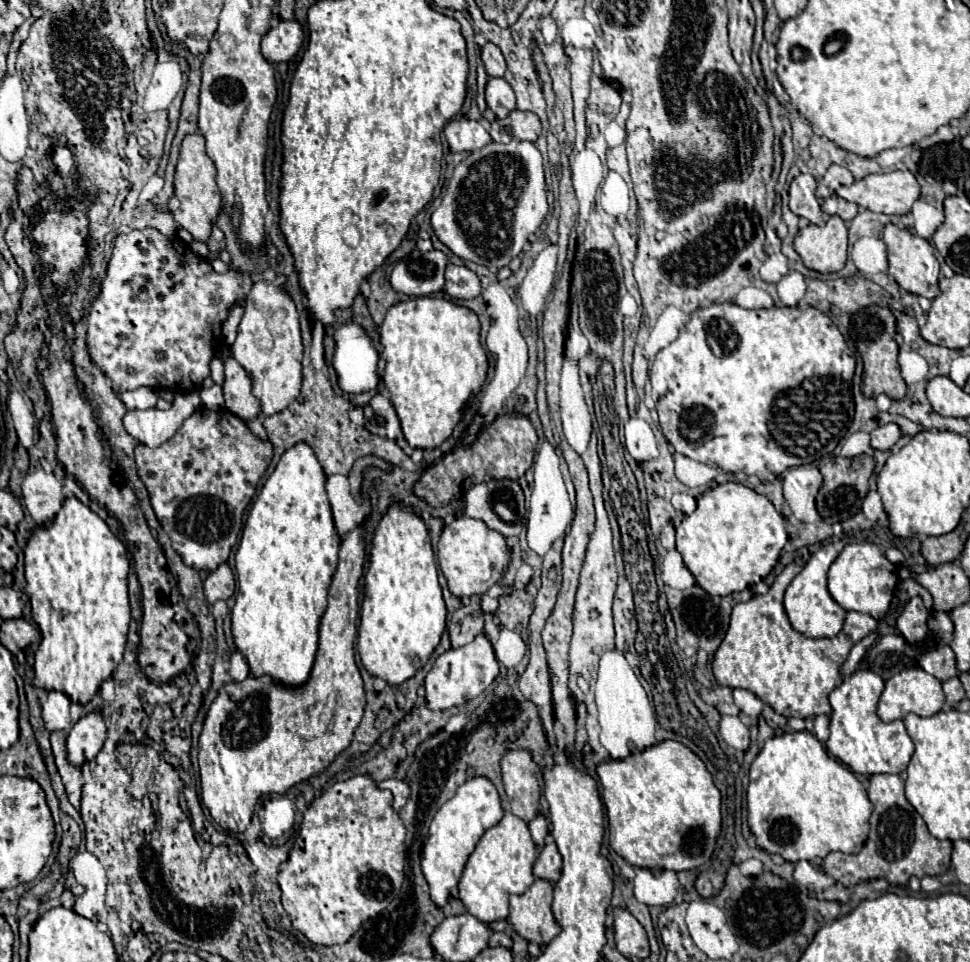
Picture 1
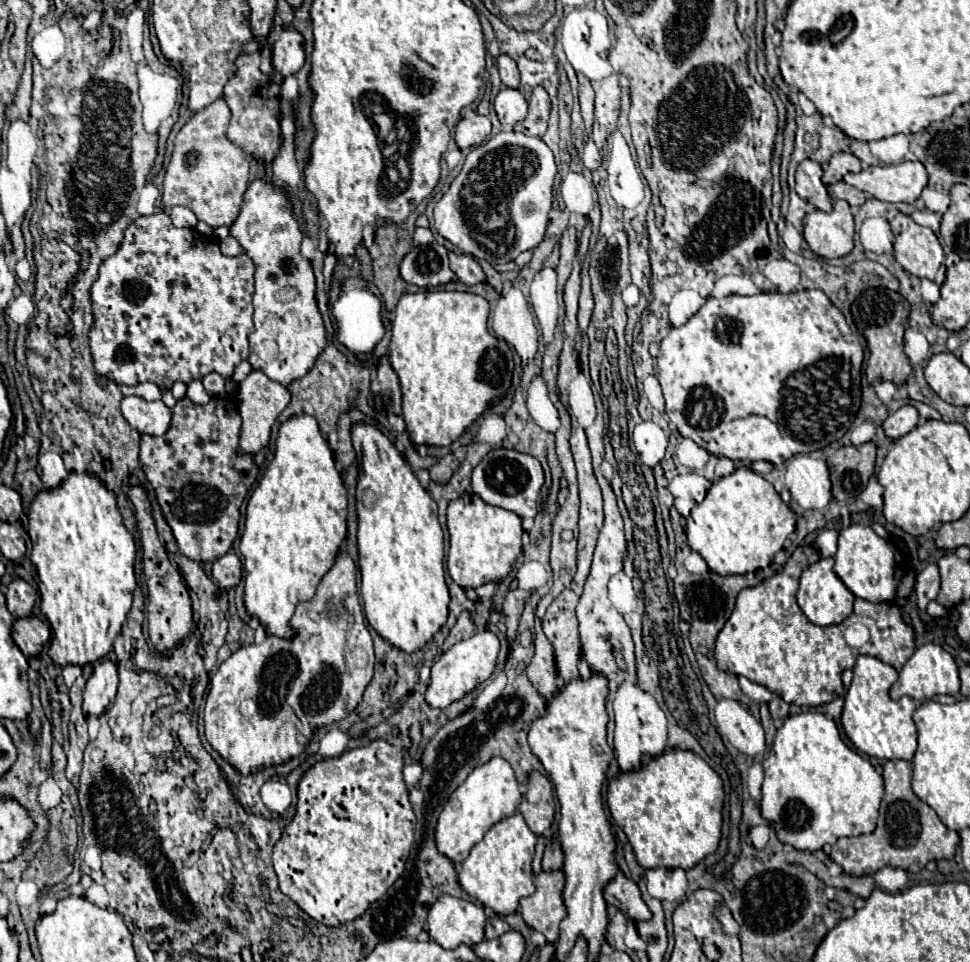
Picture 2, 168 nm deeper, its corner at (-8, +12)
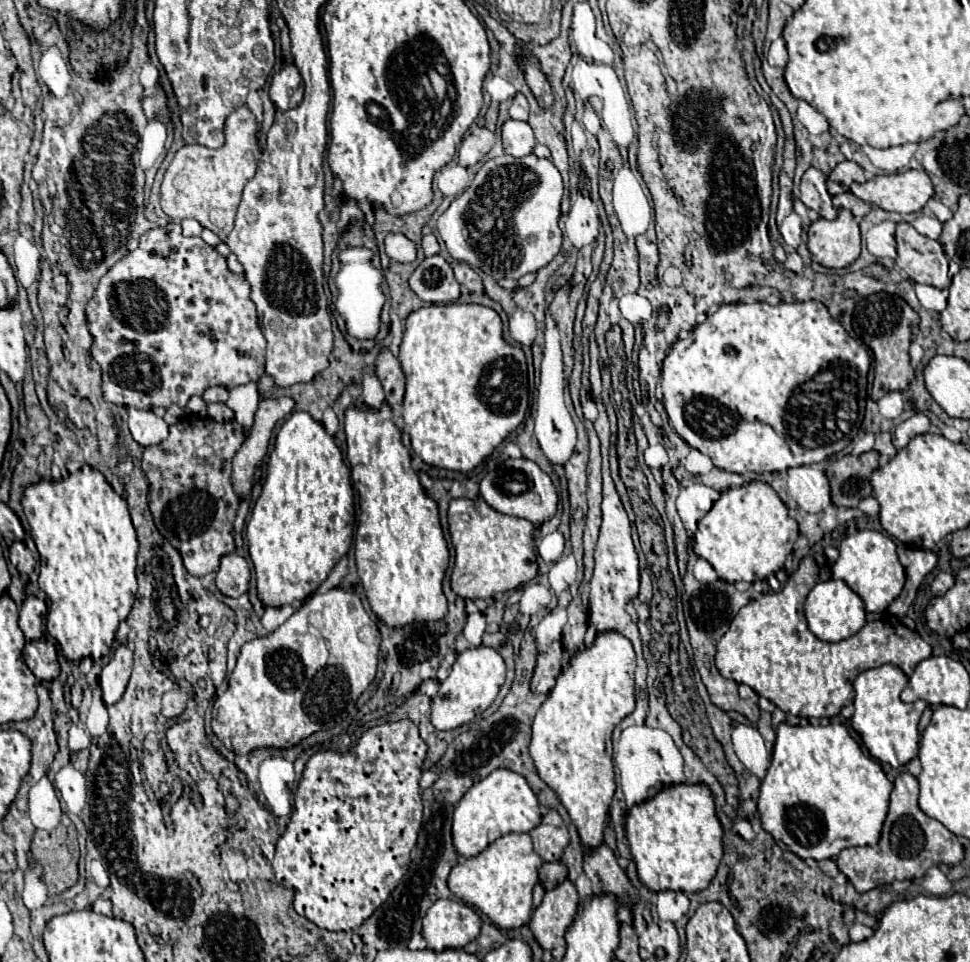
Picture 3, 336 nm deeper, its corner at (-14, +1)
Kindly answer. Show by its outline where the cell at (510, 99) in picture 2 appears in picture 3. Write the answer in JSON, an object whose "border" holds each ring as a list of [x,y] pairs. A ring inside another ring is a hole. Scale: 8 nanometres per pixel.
{"border":[[[508,119],[502,125],[502,143],[504,143],[504,151],[508,155],[524,157],[524,155],[532,153],[534,145],[536,145],[536,137],[534,137],[532,127],[526,121]]]}

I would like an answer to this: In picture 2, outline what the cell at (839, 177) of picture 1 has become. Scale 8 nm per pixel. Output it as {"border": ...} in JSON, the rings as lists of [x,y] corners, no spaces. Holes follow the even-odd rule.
{"border":[[[846,152],[835,153],[827,163],[822,182],[828,186],[838,181],[844,181],[843,177],[846,176],[846,172],[852,172],[852,174],[862,172],[862,162],[854,154]]]}

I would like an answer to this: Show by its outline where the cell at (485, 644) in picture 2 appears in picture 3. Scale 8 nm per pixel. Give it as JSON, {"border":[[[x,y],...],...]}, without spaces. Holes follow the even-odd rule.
{"border":[[[480,645],[476,649],[460,653],[456,663],[452,665],[448,679],[440,683],[440,689],[432,699],[432,713],[430,713],[432,725],[440,731],[448,731],[464,723],[470,723],[476,715],[480,715],[484,709],[492,705],[492,701],[500,691],[500,685],[504,683],[504,677],[506,677],[504,659],[496,649]]]}

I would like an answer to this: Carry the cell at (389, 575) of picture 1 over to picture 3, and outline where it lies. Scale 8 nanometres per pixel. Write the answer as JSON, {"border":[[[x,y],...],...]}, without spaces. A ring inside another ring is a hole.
{"border":[[[358,409],[346,411],[346,437],[348,437],[348,461],[352,465],[352,479],[360,493],[360,519],[356,531],[356,565],[358,575],[368,597],[370,609],[376,617],[392,627],[402,629],[418,621],[440,621],[448,615],[448,601],[442,591],[444,575],[450,561],[446,537],[440,527],[438,505],[428,497],[420,485],[418,475],[412,469],[408,449],[400,441],[400,433],[392,419],[392,409]]]}

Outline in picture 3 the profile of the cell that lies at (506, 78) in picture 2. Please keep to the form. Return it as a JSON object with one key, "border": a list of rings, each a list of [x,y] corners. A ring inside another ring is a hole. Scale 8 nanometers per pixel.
{"border":[[[516,93],[510,105],[510,117],[512,119],[528,119],[528,101],[522,93]]]}

